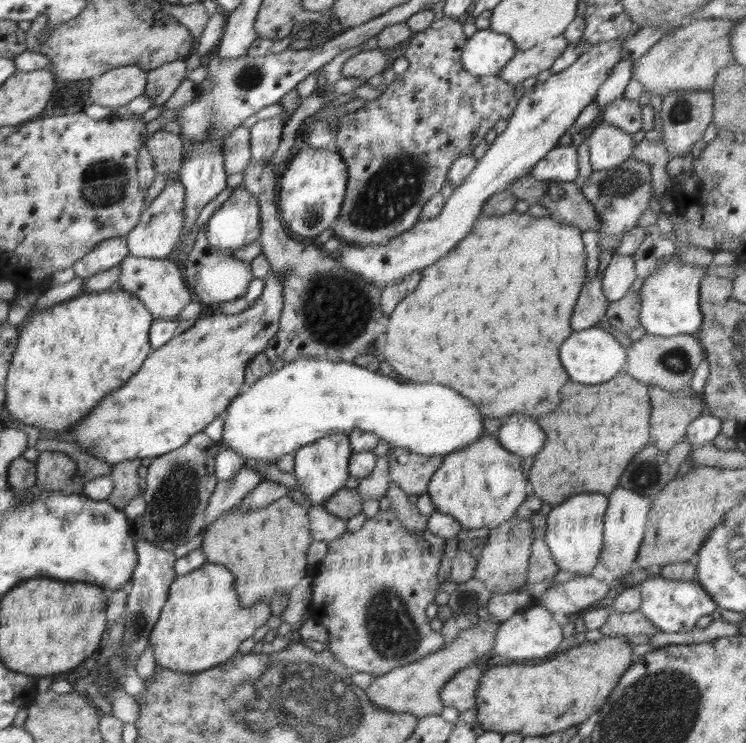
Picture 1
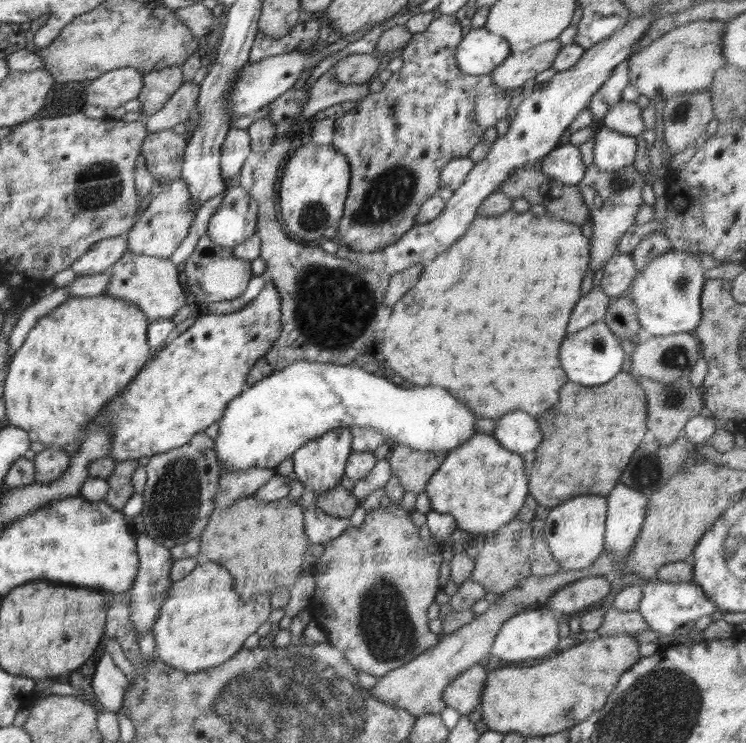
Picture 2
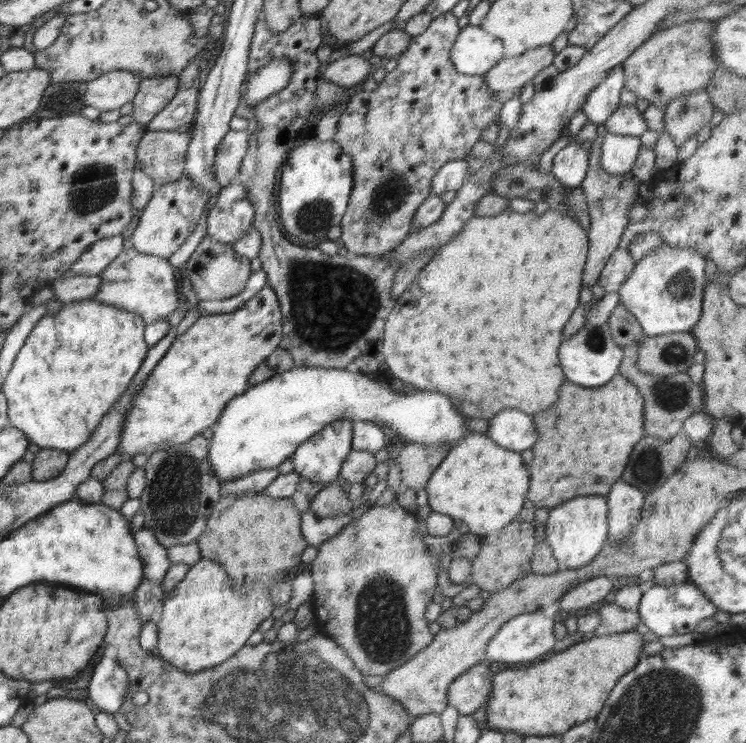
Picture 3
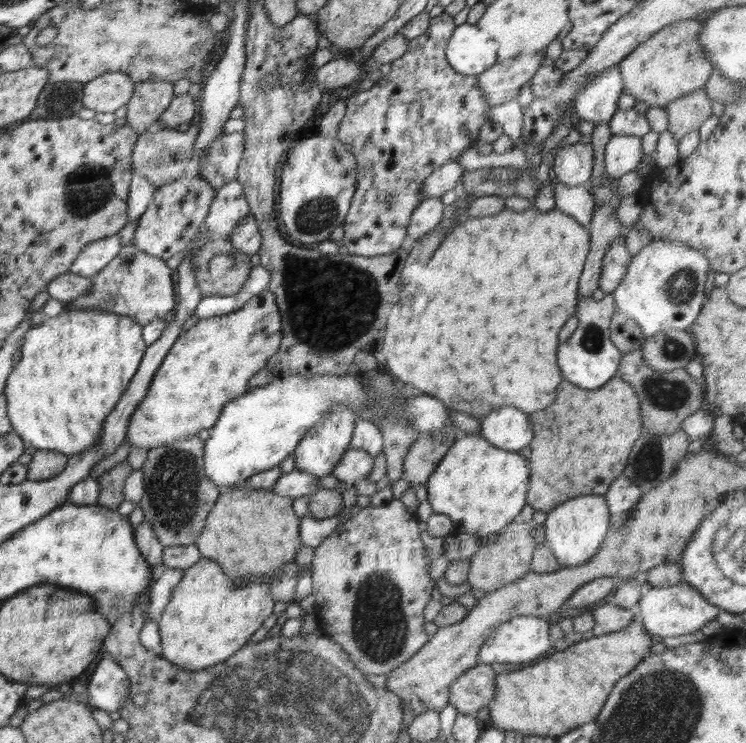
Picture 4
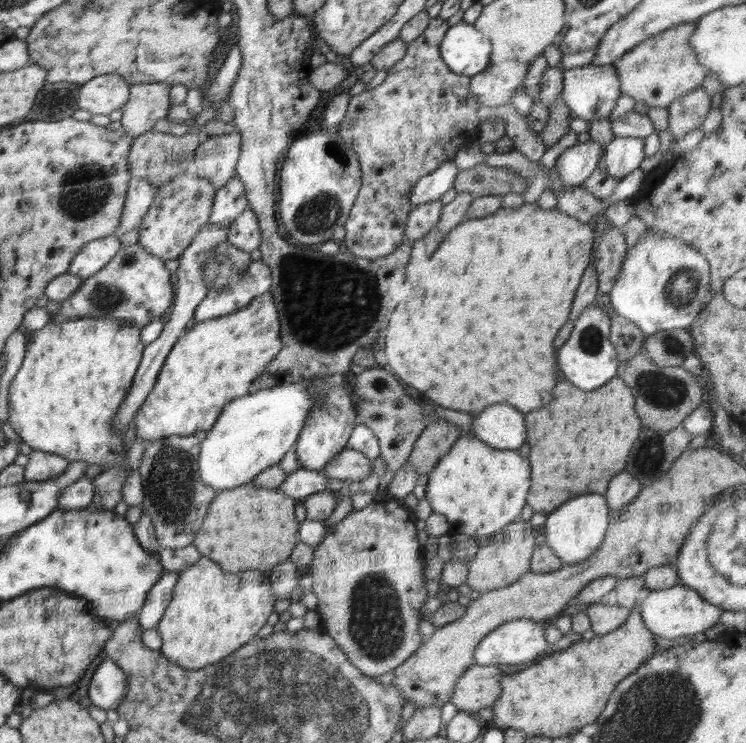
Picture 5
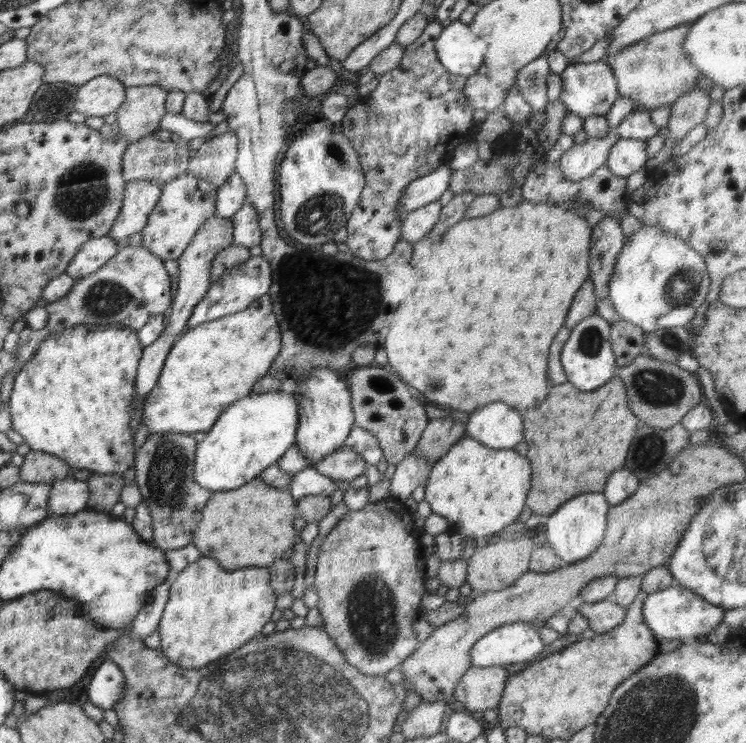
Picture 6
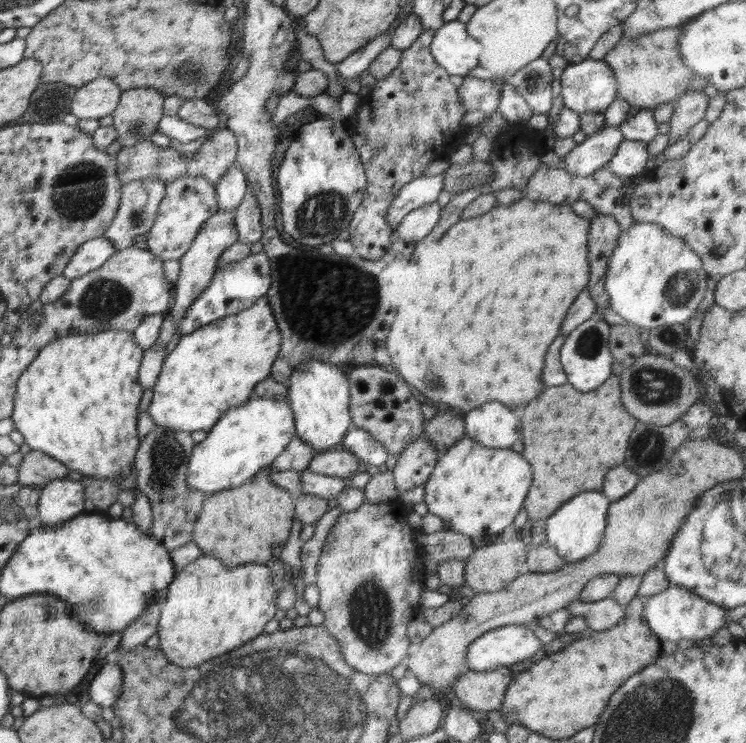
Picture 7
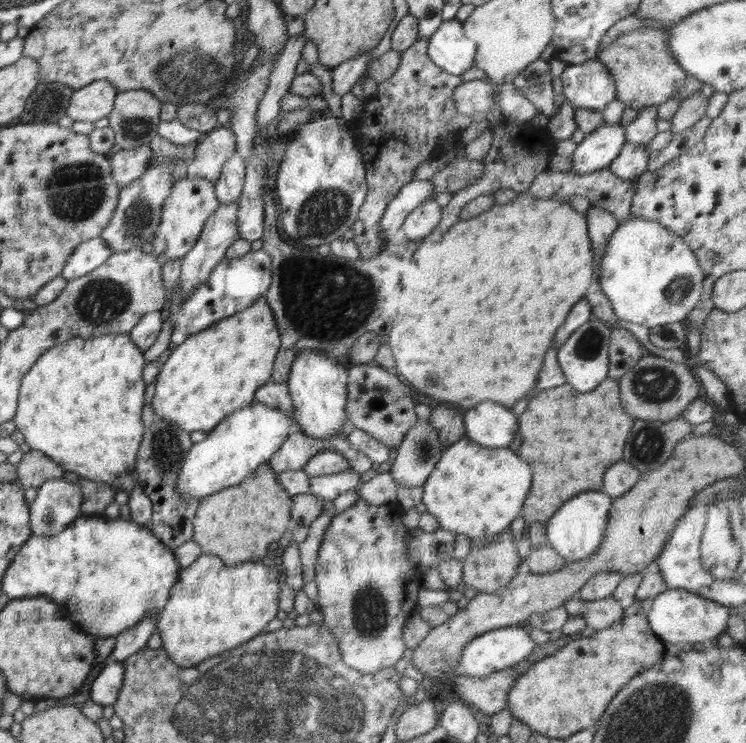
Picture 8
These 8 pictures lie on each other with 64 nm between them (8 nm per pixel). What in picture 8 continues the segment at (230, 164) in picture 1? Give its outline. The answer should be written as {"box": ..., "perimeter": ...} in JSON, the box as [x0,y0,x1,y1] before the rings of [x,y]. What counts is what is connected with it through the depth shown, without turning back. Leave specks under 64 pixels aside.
{"box":[186,125,236,183],"perimeter":[[[228,125],[218,126],[216,129],[212,129],[199,139],[197,147],[195,148],[194,158],[189,160],[186,164],[187,176],[204,177],[206,180],[214,183],[215,180],[218,180],[224,163],[236,153],[236,150],[235,133],[228,127]]]}

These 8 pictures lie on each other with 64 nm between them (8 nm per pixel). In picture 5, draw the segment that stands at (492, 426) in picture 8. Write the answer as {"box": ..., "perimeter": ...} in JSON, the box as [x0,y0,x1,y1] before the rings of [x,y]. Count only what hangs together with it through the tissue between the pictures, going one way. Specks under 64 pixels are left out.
{"box":[466,404,526,451],"perimeter":[[[496,404],[473,416],[471,429],[466,432],[492,448],[516,451],[526,442],[524,420],[516,408],[508,404]]]}

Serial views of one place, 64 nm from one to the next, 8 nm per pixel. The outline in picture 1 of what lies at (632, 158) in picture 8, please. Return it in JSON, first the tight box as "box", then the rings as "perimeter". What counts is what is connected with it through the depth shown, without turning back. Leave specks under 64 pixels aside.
{"box":[584,121,635,171],"perimeter":[[[597,121],[586,131],[584,142],[589,146],[591,167],[602,171],[629,160],[635,142],[633,135],[603,121]]]}

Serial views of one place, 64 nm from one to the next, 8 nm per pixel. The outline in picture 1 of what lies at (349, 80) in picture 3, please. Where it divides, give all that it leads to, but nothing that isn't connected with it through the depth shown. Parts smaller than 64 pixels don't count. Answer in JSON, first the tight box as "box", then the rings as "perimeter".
{"box":[341,49,387,82],"perimeter":[[[382,49],[362,50],[344,61],[341,78],[359,78],[368,82],[372,76],[385,70],[387,56]]]}

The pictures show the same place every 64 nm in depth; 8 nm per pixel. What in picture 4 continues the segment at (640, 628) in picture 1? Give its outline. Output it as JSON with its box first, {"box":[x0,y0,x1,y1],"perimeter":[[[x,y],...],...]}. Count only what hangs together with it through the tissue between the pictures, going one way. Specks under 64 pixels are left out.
{"box":[591,603,637,637],"perimeter":[[[606,603],[591,610],[595,623],[592,632],[594,637],[610,634],[628,626],[636,616],[637,610],[620,607],[615,603]]]}

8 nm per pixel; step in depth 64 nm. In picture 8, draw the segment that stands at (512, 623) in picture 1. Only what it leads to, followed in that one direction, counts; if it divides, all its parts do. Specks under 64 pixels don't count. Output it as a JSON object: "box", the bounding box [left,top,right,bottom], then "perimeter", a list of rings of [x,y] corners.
{"box":[456,625,536,677],"perimeter":[[[512,625],[489,630],[466,643],[461,657],[457,660],[456,672],[464,677],[490,676],[494,672],[512,667],[526,659],[536,646],[536,643],[529,637],[527,626]]]}

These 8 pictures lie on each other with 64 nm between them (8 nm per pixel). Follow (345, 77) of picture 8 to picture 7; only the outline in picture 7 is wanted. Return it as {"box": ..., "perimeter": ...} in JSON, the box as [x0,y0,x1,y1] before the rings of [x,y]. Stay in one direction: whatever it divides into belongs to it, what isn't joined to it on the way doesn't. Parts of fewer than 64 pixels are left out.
{"box":[336,29,392,80],"perimeter":[[[388,29],[380,36],[373,38],[370,42],[366,43],[366,46],[355,50],[348,58],[342,60],[342,62],[336,63],[337,73],[340,74],[340,78],[346,78],[346,80],[353,80],[358,77],[361,72],[364,72],[370,63],[386,48],[388,44],[391,44],[392,30]]]}

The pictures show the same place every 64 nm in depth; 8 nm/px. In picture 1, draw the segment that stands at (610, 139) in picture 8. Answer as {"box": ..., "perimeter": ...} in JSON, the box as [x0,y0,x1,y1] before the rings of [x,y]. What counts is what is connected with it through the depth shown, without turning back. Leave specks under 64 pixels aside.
{"box":[529,145,579,182],"perimeter":[[[557,145],[539,160],[529,173],[537,181],[573,182],[578,178],[579,164],[577,147]]]}

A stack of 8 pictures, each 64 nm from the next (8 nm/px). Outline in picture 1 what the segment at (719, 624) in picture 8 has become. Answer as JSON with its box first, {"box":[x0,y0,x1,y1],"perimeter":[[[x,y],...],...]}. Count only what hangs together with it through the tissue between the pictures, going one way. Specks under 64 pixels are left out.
{"box":[637,575,717,632],"perimeter":[[[660,575],[649,576],[637,584],[641,592],[641,605],[638,610],[660,631],[688,632],[696,627],[700,617],[712,614],[717,604],[695,580],[668,580]]]}

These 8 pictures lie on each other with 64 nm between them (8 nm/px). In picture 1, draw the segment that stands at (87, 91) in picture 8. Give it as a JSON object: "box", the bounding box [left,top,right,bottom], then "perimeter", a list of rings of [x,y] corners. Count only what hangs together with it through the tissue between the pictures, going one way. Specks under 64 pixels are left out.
{"box":[89,65,146,109],"perimeter":[[[134,65],[119,66],[91,80],[89,98],[94,104],[113,109],[142,95],[146,85],[146,70]]]}

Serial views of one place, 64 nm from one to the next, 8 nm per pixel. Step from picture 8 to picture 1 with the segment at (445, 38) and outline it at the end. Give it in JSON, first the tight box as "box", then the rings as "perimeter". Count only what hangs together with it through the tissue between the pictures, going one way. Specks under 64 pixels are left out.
{"box":[461,29,518,76],"perimeter":[[[488,29],[477,30],[466,39],[461,52],[464,70],[474,76],[496,76],[500,69],[518,52],[506,34]]]}

